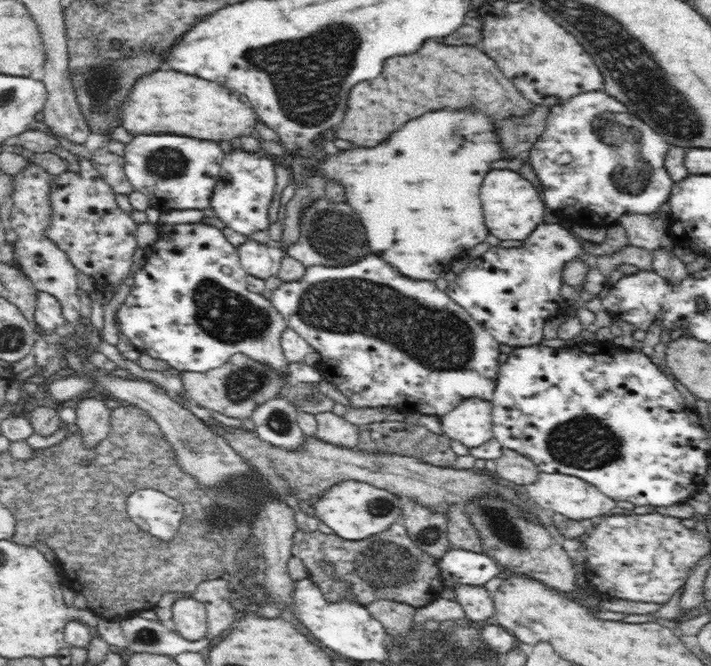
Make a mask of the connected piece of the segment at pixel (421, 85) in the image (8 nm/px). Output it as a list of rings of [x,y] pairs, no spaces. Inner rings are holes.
[[[428,40],[418,54],[388,58],[378,78],[356,84],[350,90],[348,110],[344,122],[336,130],[336,138],[372,148],[374,144],[382,144],[390,132],[396,132],[408,120],[422,116],[422,112],[430,112],[430,108],[466,108],[466,104],[474,104],[474,108],[484,106],[482,112],[494,116],[498,122],[505,121],[508,116],[523,116],[534,106],[510,80],[506,80],[496,61],[478,48],[446,46]]]

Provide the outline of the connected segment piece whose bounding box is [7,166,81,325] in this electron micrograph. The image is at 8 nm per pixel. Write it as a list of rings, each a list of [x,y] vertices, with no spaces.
[[[30,166],[14,176],[13,206],[7,226],[20,236],[20,240],[12,244],[16,246],[14,260],[16,264],[20,264],[20,270],[29,277],[39,292],[54,296],[61,305],[66,322],[76,325],[80,324],[81,318],[78,270],[69,256],[45,235],[51,219],[50,187],[54,177],[44,172],[40,166]]]

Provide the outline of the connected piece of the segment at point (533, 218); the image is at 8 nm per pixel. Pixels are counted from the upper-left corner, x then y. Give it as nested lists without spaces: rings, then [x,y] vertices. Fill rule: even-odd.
[[[492,170],[482,182],[480,200],[488,230],[500,240],[524,240],[536,230],[538,224],[543,223],[546,205],[539,190],[516,171]]]

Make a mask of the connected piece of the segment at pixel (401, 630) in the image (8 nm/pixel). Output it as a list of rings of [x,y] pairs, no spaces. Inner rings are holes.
[[[374,600],[366,607],[369,613],[386,628],[388,637],[404,637],[412,624],[412,617],[416,614],[416,607],[396,602],[394,600]]]

